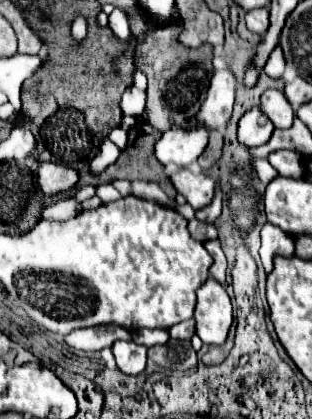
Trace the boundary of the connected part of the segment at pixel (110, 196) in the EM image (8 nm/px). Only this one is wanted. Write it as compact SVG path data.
M107 183L107 185L97 185L95 189L97 189L97 197L99 197L103 203L111 203L111 201L121 199L121 193L119 193L111 183Z

